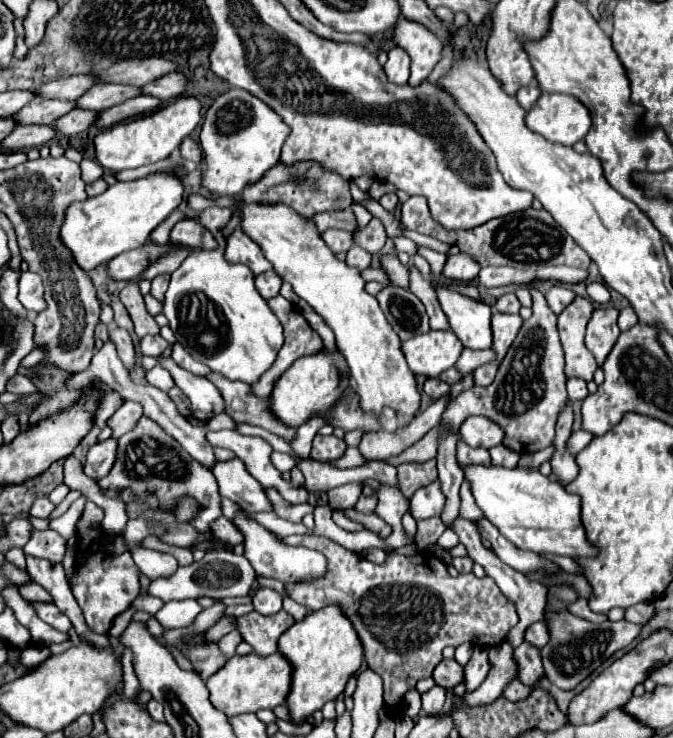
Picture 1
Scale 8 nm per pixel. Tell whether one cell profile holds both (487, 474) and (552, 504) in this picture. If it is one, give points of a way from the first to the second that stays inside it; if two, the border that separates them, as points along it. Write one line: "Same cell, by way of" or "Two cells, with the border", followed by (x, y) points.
Same cell, by way of (551, 514)

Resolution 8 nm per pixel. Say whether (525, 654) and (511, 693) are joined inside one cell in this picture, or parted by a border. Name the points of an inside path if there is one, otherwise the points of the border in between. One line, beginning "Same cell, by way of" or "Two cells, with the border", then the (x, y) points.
Two cells, with the border (515, 680), (518, 680), (520, 681), (520, 683), (523, 683), (524, 685), (533, 688)

